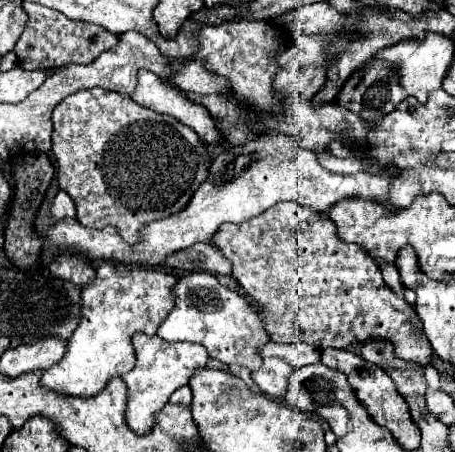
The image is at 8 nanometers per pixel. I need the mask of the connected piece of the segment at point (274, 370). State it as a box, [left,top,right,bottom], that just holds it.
[251,357,295,397]

